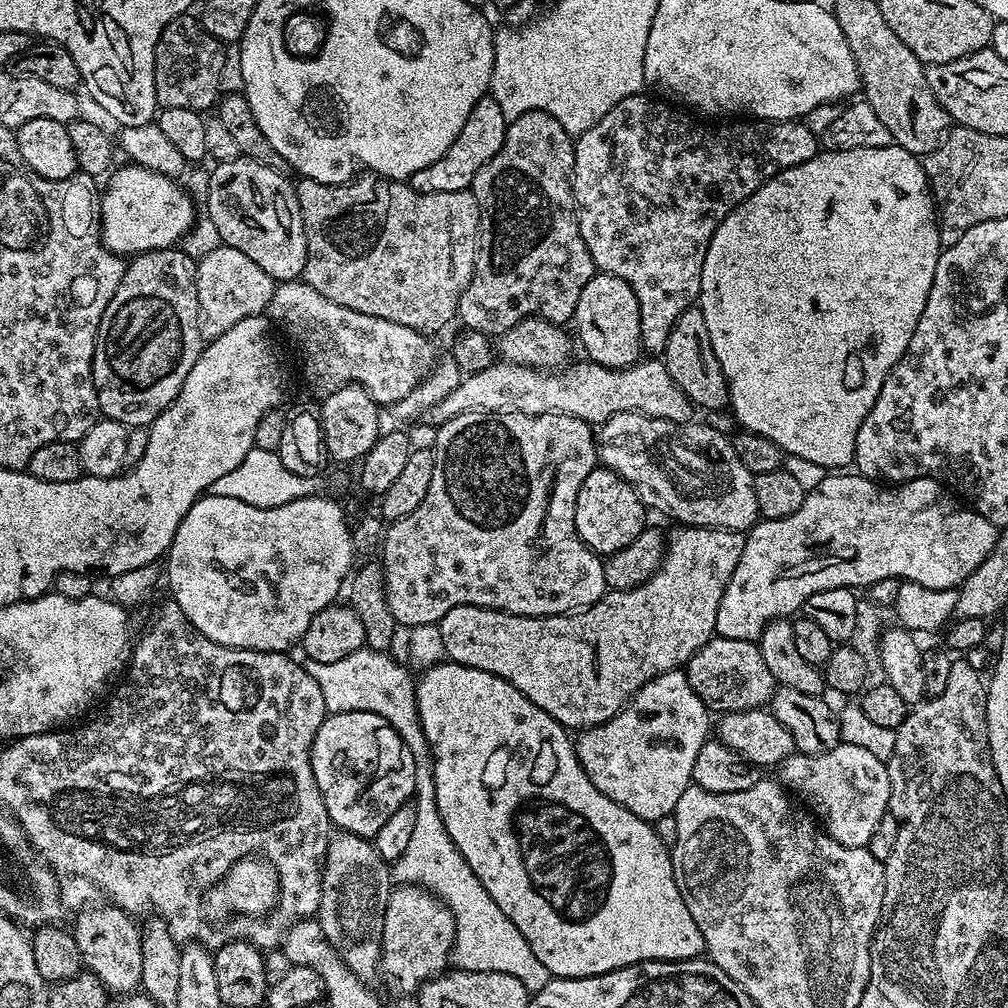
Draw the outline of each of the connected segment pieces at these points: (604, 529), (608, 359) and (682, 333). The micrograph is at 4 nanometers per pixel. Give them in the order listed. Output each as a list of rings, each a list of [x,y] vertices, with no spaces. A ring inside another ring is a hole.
[[[597,466],[593,472],[586,474],[586,482],[582,482],[582,488],[578,490],[578,502],[574,510],[574,526],[578,530],[578,538],[597,556],[607,558],[618,550],[630,546],[638,534],[646,527],[646,509],[638,494],[628,485],[617,472],[611,472],[609,468]]]
[[[607,274],[592,276],[582,289],[582,295],[578,297],[575,324],[579,347],[580,344],[584,347],[584,352],[588,355],[585,357],[591,363],[601,364],[604,368],[628,368],[641,359],[638,298],[622,278]]]
[[[700,307],[687,308],[682,318],[674,322],[674,330],[670,330],[670,338],[666,338],[662,362],[670,378],[674,378],[676,385],[697,409],[729,407],[728,383],[722,374],[718,358],[714,358],[714,350],[710,346],[710,333],[706,331],[706,318],[702,318]]]

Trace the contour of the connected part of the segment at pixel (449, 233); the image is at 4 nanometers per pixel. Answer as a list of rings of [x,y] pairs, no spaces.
[[[364,174],[347,184],[323,184],[303,178],[295,181],[296,197],[304,219],[306,234],[306,266],[303,281],[314,286],[322,298],[330,298],[330,302],[338,302],[338,306],[346,306],[350,310],[358,310],[358,314],[370,314],[374,318],[386,318],[386,322],[394,322],[398,326],[406,326],[415,332],[433,334],[439,328],[447,326],[451,320],[457,319],[460,311],[460,299],[466,286],[472,281],[472,271],[476,265],[476,250],[480,238],[480,207],[472,191],[451,192],[450,194],[422,194],[412,189],[411,183],[393,182],[375,174]]]

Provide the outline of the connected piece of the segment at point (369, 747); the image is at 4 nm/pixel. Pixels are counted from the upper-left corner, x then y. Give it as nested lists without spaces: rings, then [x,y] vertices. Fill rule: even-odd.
[[[334,712],[325,715],[322,726],[312,743],[312,769],[314,770],[314,782],[322,794],[322,802],[328,811],[329,821],[341,832],[349,832],[355,836],[365,838],[375,838],[378,830],[382,830],[382,825],[390,819],[390,814],[394,814],[394,810],[398,810],[402,805],[409,803],[413,799],[418,777],[416,777],[416,760],[412,757],[412,752],[413,749],[402,742],[402,738],[396,733],[394,726],[390,726],[390,722],[386,722],[386,718],[382,718],[378,714],[370,714],[369,712]]]

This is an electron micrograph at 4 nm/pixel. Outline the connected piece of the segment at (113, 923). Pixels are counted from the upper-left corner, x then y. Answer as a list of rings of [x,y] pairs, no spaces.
[[[115,906],[88,908],[76,916],[74,935],[78,942],[81,961],[103,982],[109,993],[131,994],[141,987],[142,942],[141,925],[131,915]]]

